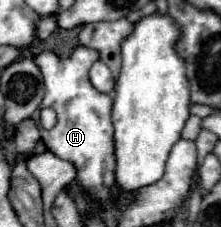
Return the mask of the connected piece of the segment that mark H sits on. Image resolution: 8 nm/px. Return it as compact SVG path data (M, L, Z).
M76 46L68 58L60 58L54 52L44 50L34 60L44 76L46 86L40 110L52 108L58 114L58 122L52 130L40 128L44 144L56 156L70 160L78 168L78 180L82 186L90 190L96 200L110 206L110 196L118 192L118 186L114 184L114 130L110 118L112 98L108 94L94 92L94 86L88 78L92 64L98 60L98 52Z

